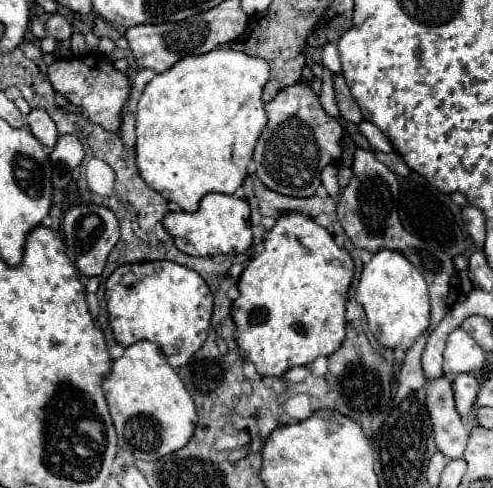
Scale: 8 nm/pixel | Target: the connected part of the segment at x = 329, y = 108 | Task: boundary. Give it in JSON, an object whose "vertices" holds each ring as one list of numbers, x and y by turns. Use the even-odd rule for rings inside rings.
{"vertices":[[324,69,324,83,322,83,322,95,320,95,320,103,324,107,324,111,330,117,340,117,340,109,336,103,336,93,334,93,334,81,328,69]]}

